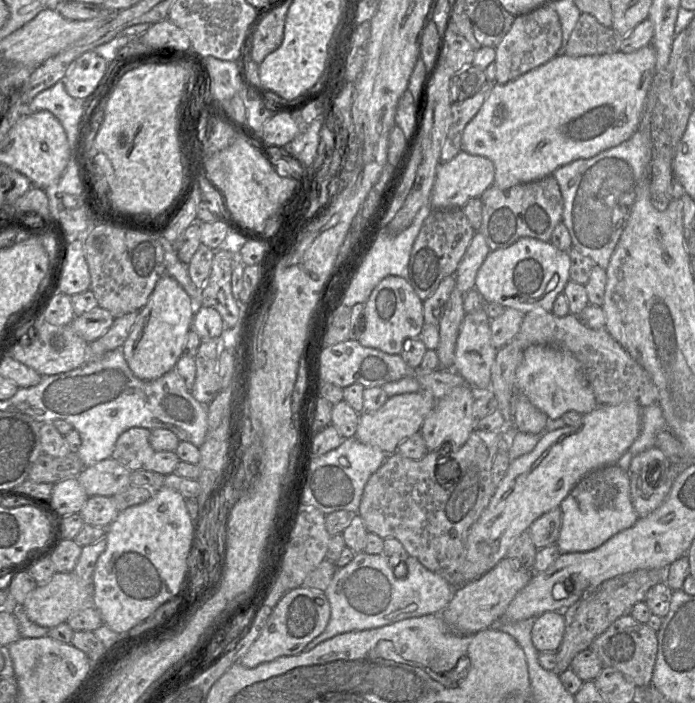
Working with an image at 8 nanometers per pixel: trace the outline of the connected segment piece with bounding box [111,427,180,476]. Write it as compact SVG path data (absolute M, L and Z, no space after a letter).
M130 428L118 437L111 458L130 471L152 471L163 476L174 473L180 461L176 453L155 451L149 437L149 429Z

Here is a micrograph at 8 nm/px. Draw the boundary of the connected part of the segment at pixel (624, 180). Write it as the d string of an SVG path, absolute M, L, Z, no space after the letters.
M638 128L626 141L588 159L578 159L558 167L552 175L559 184L563 197L562 222L569 231L572 246L582 255L590 257L606 270L611 256L625 228L631 207L636 198L636 188L650 171L652 139L650 128Z

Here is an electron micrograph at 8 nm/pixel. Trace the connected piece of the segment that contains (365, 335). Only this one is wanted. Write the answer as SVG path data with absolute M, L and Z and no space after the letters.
M387 276L374 288L364 304L364 315L366 326L358 342L390 355L400 355L404 341L419 338L424 325L423 301L410 283L399 276Z

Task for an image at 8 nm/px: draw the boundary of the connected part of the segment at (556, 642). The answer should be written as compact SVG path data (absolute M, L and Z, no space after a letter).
M545 612L536 617L531 641L539 652L556 652L563 639L565 620L562 612Z

